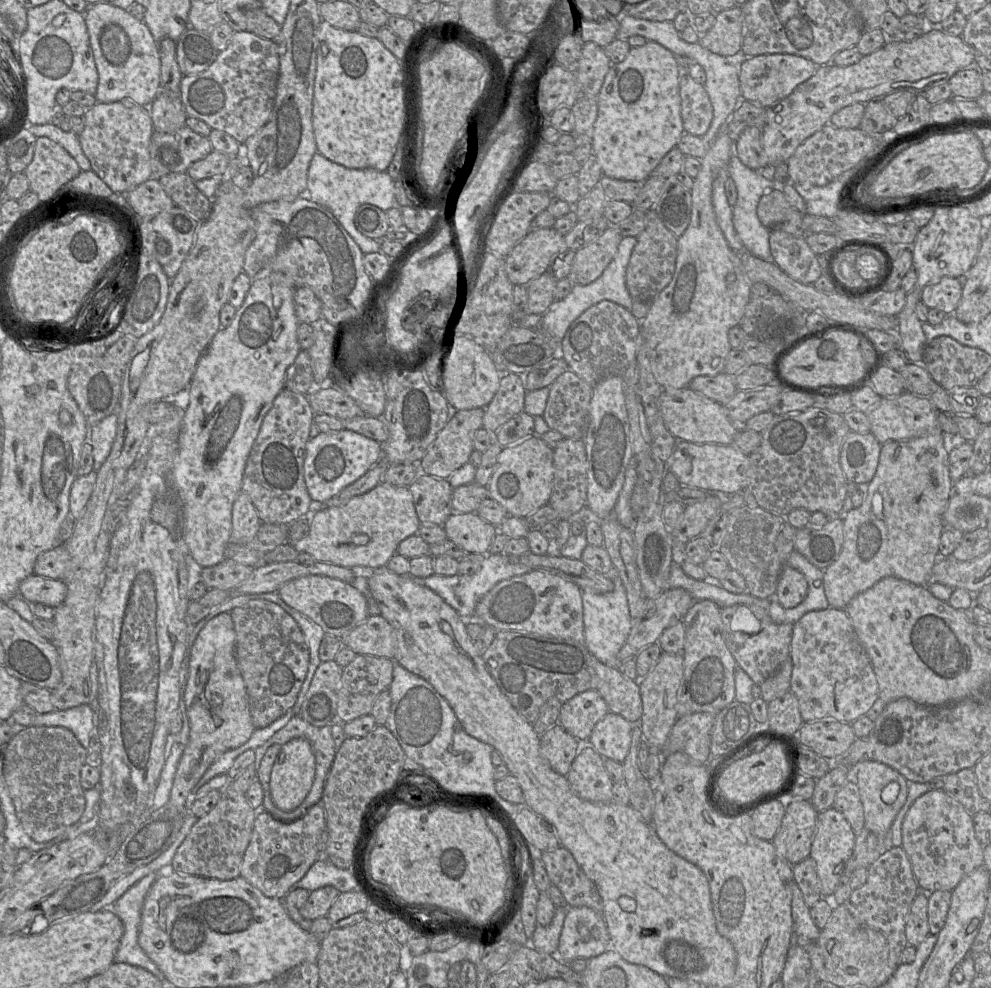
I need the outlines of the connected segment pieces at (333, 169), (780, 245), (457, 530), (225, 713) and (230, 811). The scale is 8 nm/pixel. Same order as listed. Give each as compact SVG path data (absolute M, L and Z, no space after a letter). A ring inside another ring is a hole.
M316 153L309 166L307 195L310 200L328 209L338 219L364 255L381 252L381 246L377 241L357 230L354 217L357 209L363 204L374 205L384 212L399 208L394 196L394 181L386 171L348 169Z
M780 227L770 229L773 262L797 282L812 285L821 275L818 256L806 242L806 236L794 237Z
M475 512L452 514L442 525L447 539L469 554L487 554L498 528L483 520Z
M230 613L211 619L198 633L188 655L188 677L183 702L189 723L189 739L175 773L169 803L176 808L188 808L195 785L214 761L223 753L246 743L256 729L249 708L246 685L235 656L236 633Z
M234 780L221 791L216 806L198 819L178 848L171 863L174 872L218 880L231 880L240 876L244 853L250 843L258 811L248 803L245 793L235 789Z

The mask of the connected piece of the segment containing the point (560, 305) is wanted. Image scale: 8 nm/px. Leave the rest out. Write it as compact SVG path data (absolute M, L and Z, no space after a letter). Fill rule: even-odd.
M634 236L623 237L619 243L618 250L613 260L609 263L606 269L603 271L595 281L586 285L574 285L571 292L561 300L554 301L548 308L548 310L542 315L541 323L543 326L557 339L562 339L568 330L569 326L588 308L593 305L604 301L612 301L629 311L634 306L634 300L630 296L626 287L626 268L633 251L637 243L637 238Z

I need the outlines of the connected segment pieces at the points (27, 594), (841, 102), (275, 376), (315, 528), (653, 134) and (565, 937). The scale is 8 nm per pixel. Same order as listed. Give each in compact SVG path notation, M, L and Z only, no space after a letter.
M32 574L19 585L19 596L29 603L40 603L53 608L65 600L67 586L62 579L51 579Z
M927 26L924 34L916 40L889 39L880 49L863 56L852 65L822 65L790 95L765 108L762 146L767 164L775 167L786 162L800 144L847 106L883 99L900 90L925 92L938 84L948 83L955 73L975 66L974 64L974 52L961 36L947 34L937 26Z
M280 272L254 278L232 323L216 333L199 359L184 394L185 410L170 482L181 506L184 541L193 560L203 568L220 563L226 556L232 530L232 506L241 491L249 453L263 419L277 395L285 389L287 369L301 351L297 339L300 322L294 305L297 288L292 286L291 279Z
M379 483L341 506L312 510L305 517L310 524L309 534L291 546L299 553L311 554L317 562L347 568L385 566L396 554L399 543L416 535L421 526L409 488L388 483Z
M654 41L630 49L624 61L611 65L597 95L598 113L592 129L592 152L604 176L643 183L685 133L681 117L681 64L671 51Z
M586 906L569 908L557 949L561 959L590 959L609 948L610 935L602 913Z

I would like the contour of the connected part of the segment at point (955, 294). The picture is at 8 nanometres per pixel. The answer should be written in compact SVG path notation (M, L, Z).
M943 277L923 288L920 302L929 309L936 308L951 315L954 313L961 296L962 279Z

